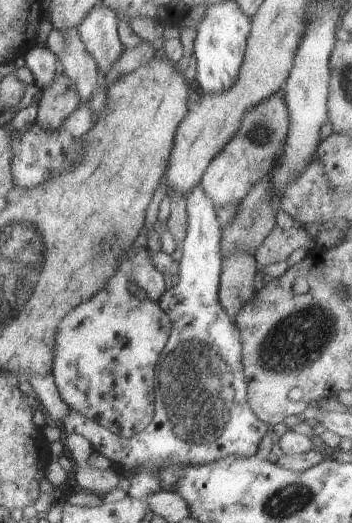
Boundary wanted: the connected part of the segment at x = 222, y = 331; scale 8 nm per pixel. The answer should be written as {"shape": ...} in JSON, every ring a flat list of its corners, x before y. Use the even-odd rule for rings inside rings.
{"shape":[[201,184,197,185,189,195,186,197,186,207,187,207,187,216,189,217,189,225,187,225,187,235,183,242,179,244,179,248,181,249,183,255,181,257,181,261,179,264,179,283,175,285,175,287,171,287,171,289,167,289,163,296,158,300,158,305,163,309,163,313,165,313,169,317,169,321,171,321,171,334,169,335,169,340,165,345,165,348,161,351,161,356,159,357,159,361,157,361,157,366,155,369,155,379,157,382,157,387,155,387,154,392,154,415,153,419,151,419,151,423,141,431,141,433,137,433,135,436,131,438,123,438,118,434,112,433,109,429,102,427,99,423,93,421,93,419,89,419,89,417,84,417,79,413,79,411,75,411,75,409,71,409,69,407,69,415,63,419,63,422,60,424,61,430,65,434,79,434,83,435,93,445,94,451,97,453,101,453,105,455,112,464,117,465,119,469,121,469,124,475,129,475,129,479,127,479,130,483,129,489,127,490,127,496,131,498,136,498,139,500,144,500,151,495,151,493,155,493,155,491,165,491,163,489,163,485,161,485,161,481,159,481,159,471,161,469,165,469,165,467,169,467,169,465,207,465,207,463,213,463,213,461,219,461,221,459,225,459,225,457,229,457,229,455,239,455,239,457,251,457,257,454,259,443,263,441,263,437,269,433,269,425,263,423,263,421,259,421,259,419,251,410,249,403,247,401,247,383,246,378,243,371,242,365,242,344,240,339,239,329,236,327,234,320,229,317,227,311,220,305,218,299,218,289,220,287,220,276,222,271,222,259,224,255,221,255,221,239,222,239,222,228,221,223,219,223,219,217,217,217,216,209,213,207,213,201,205,195,205,191,203,191,203,187]]}

